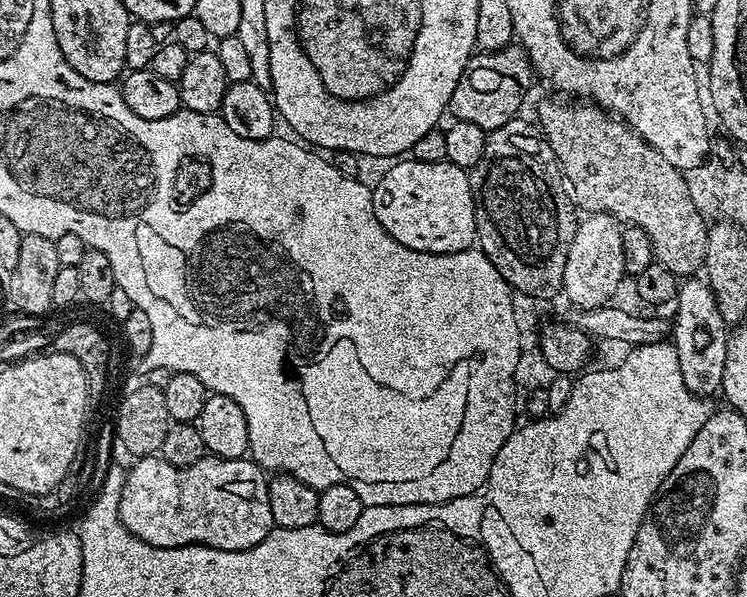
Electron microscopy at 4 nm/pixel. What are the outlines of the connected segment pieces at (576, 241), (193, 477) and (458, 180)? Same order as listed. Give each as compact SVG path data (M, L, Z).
M588 214L584 221L575 225L572 239L568 241L568 257L564 260L564 282L562 296L577 309L597 308L607 305L613 298L612 291L620 284L624 272L622 248L620 246L621 229L611 216Z
M206 454L190 466L175 468L154 455L141 456L133 464L120 488L120 523L150 546L204 544L219 552L244 552L258 546L273 527L266 480L251 459L223 460Z
M404 159L396 162L372 188L372 209L382 230L386 230L390 238L402 242L402 246L419 252L465 252L467 248L473 247L476 239L476 207L468 185L469 173L447 162L431 164Z

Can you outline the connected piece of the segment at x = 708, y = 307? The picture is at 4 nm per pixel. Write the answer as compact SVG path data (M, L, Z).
M688 278L677 287L674 297L676 321L670 324L670 343L675 346L682 382L693 394L708 394L721 387L724 378L726 326L717 310L716 299L700 278Z

